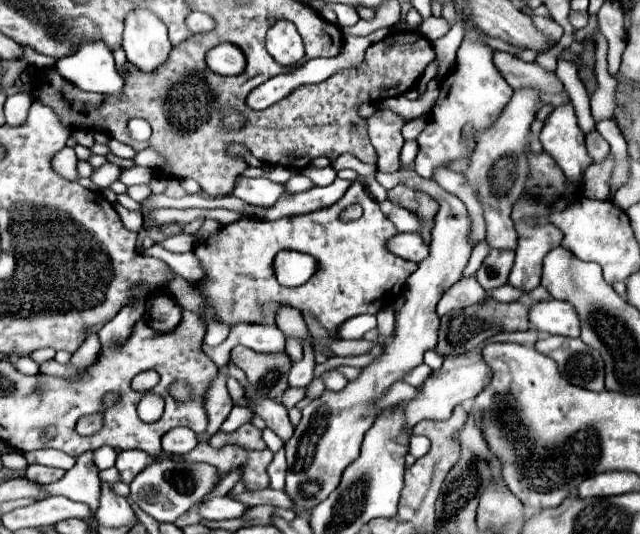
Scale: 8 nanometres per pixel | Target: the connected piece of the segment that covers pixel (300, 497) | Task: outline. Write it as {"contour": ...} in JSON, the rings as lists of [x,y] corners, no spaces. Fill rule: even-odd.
{"contour":[[[398,169],[394,173],[376,173],[380,185],[384,189],[392,189],[396,185],[406,185],[410,189],[418,189],[432,199],[440,203],[440,211],[436,215],[436,225],[432,229],[432,243],[430,243],[430,255],[426,261],[418,265],[418,271],[414,271],[408,277],[406,283],[406,303],[396,313],[396,335],[386,343],[386,349],[380,359],[364,367],[362,375],[356,381],[350,381],[342,391],[324,391],[322,397],[310,401],[302,409],[302,421],[296,427],[296,433],[292,441],[286,445],[286,459],[288,459],[288,475],[286,475],[286,495],[292,497],[296,515],[306,513],[308,509],[322,503],[340,483],[340,477],[344,469],[354,463],[360,455],[360,445],[364,433],[372,427],[374,421],[368,421],[372,413],[378,413],[378,409],[372,405],[374,399],[382,397],[382,393],[404,373],[414,369],[422,363],[422,355],[428,349],[436,347],[438,341],[438,327],[440,317],[436,315],[436,305],[444,291],[454,285],[468,263],[468,257],[472,253],[470,247],[470,219],[464,203],[444,191],[436,181],[424,181],[420,175],[416,175],[414,169]]]}

